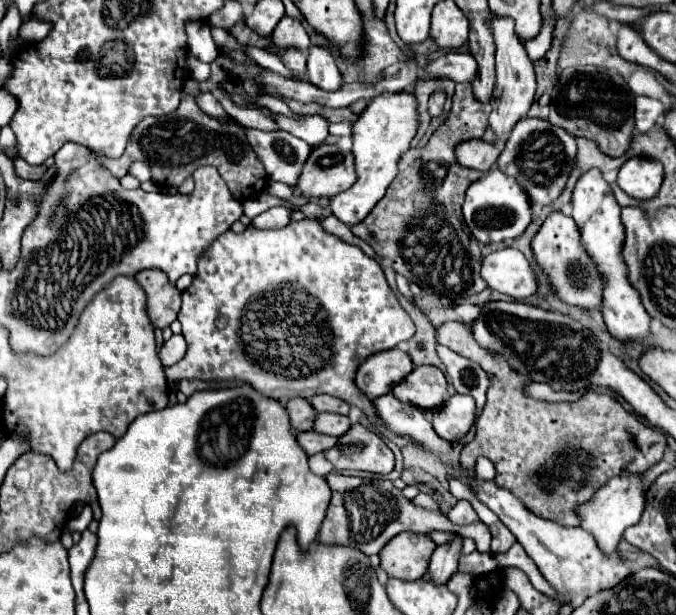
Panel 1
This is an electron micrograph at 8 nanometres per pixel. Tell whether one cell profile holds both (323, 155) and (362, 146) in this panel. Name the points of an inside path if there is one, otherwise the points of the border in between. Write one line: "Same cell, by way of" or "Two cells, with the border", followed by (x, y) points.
Two cells, with the border (328, 201), (333, 196), (351, 188), (358, 180), (352, 152)

